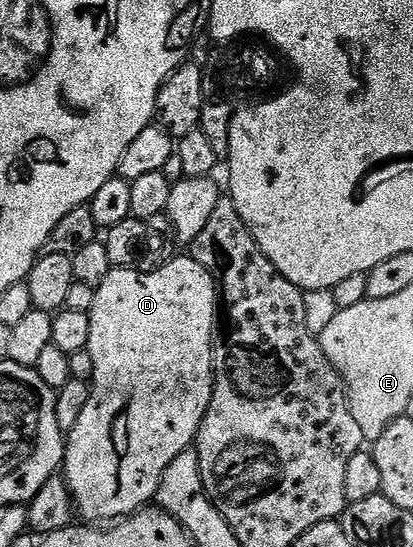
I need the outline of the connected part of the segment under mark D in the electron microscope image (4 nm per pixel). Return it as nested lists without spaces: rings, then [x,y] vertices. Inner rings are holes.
[[[186,255],[186,257],[174,257],[167,260],[165,263],[158,266],[151,273],[141,273],[135,269],[116,269],[110,272],[108,279],[104,279],[104,283],[100,283],[94,291],[94,302],[90,308],[90,322],[92,323],[92,335],[90,336],[90,354],[92,355],[92,371],[94,377],[89,381],[90,394],[88,395],[88,401],[84,403],[84,411],[80,411],[80,419],[76,422],[76,427],[72,427],[68,430],[68,436],[65,438],[66,442],[66,459],[64,462],[64,480],[68,488],[70,489],[70,499],[74,502],[74,508],[77,516],[86,523],[117,523],[127,517],[133,517],[139,509],[145,509],[154,501],[156,491],[160,487],[160,479],[164,479],[164,471],[168,467],[168,463],[172,463],[172,459],[176,459],[176,455],[180,455],[180,451],[191,448],[195,444],[198,436],[198,429],[202,426],[202,420],[204,415],[208,411],[208,407],[212,403],[212,391],[214,390],[214,347],[216,344],[216,326],[220,321],[220,294],[218,286],[214,280],[214,276],[208,272],[204,267],[200,267],[200,263],[194,261],[193,256]]]

